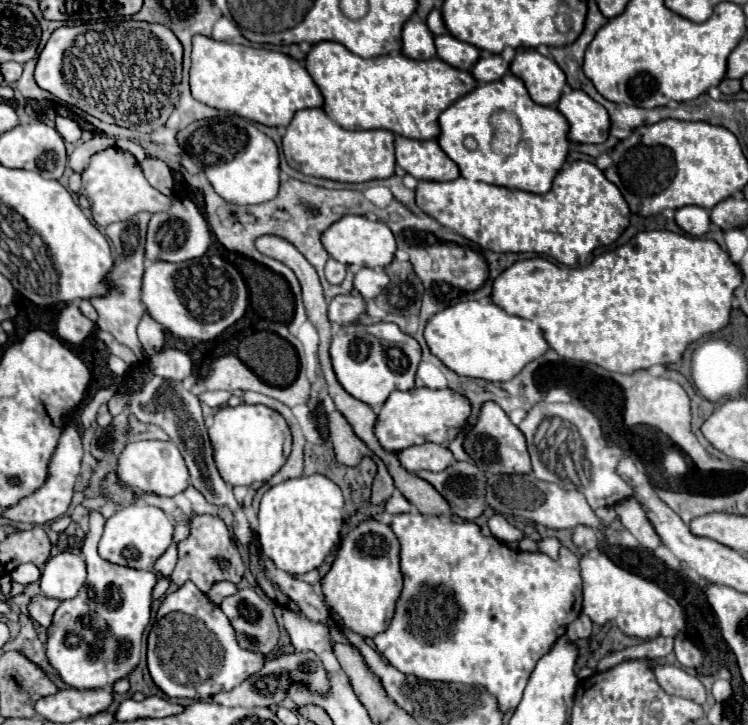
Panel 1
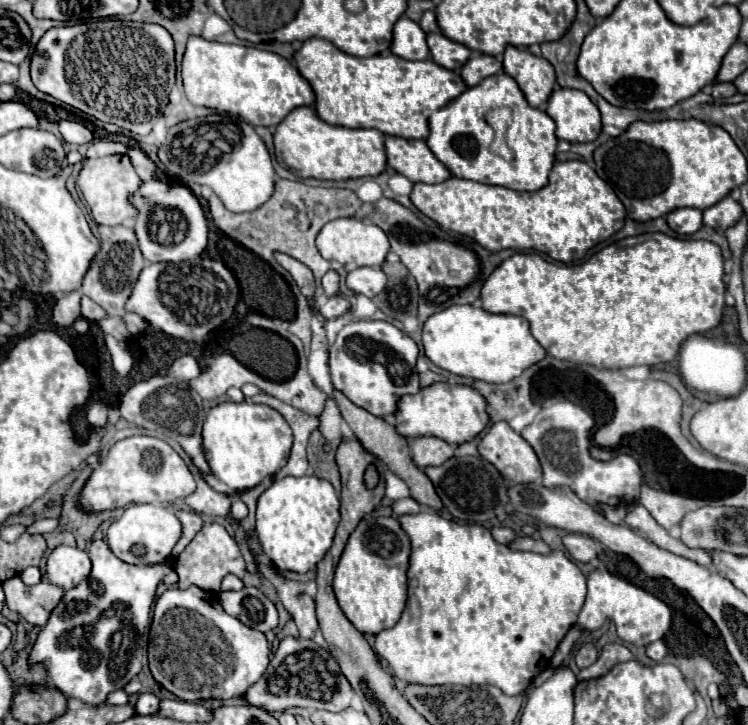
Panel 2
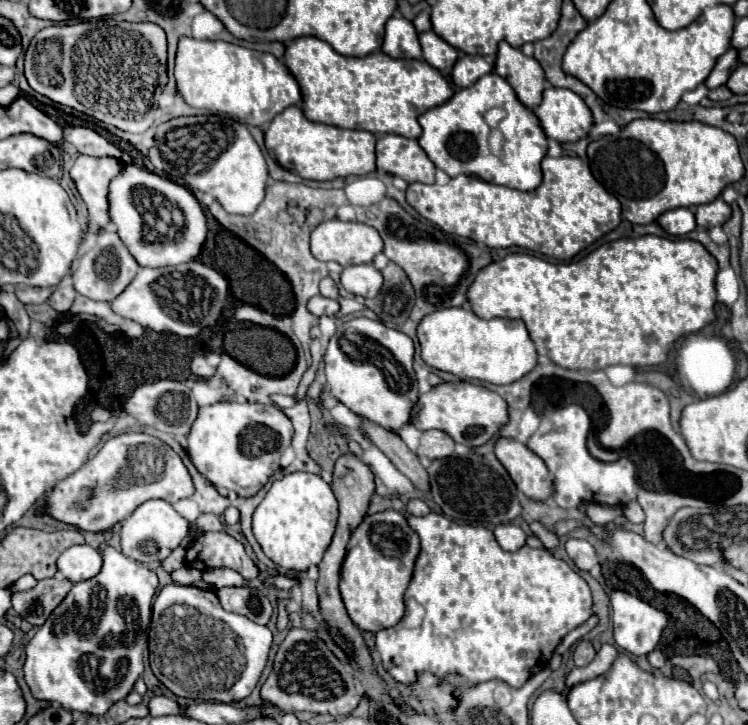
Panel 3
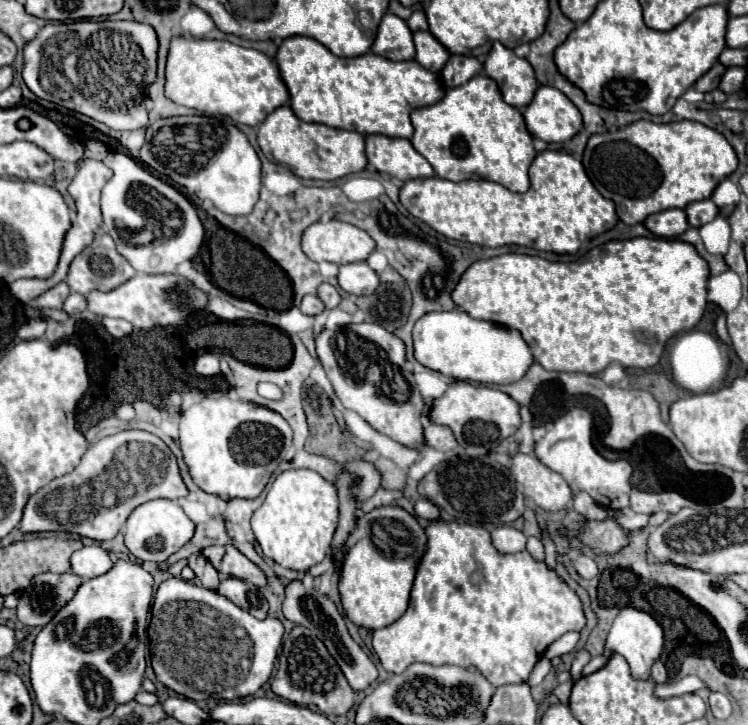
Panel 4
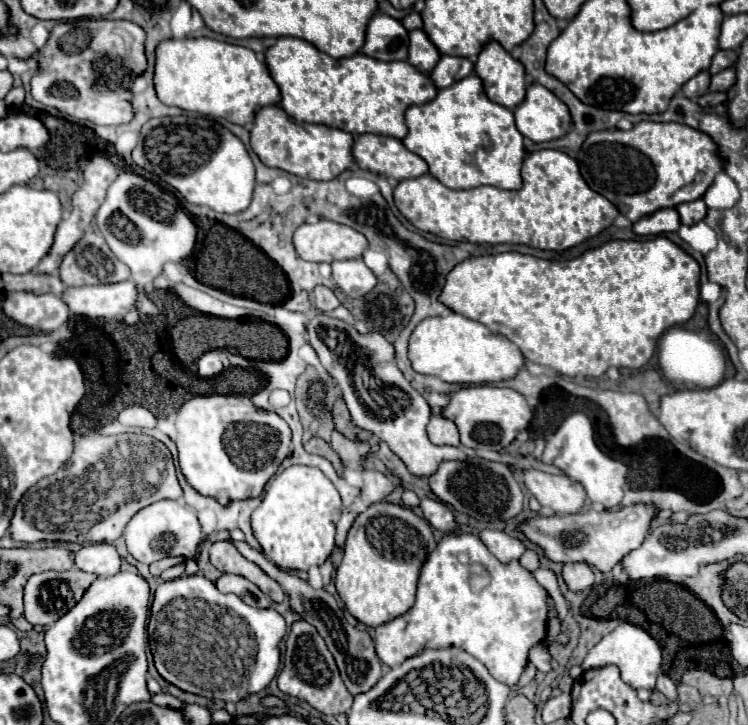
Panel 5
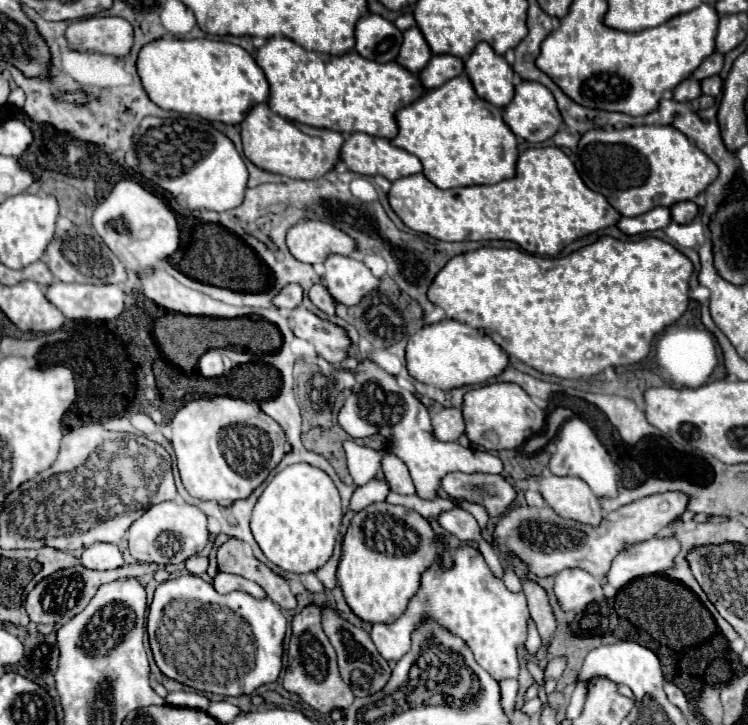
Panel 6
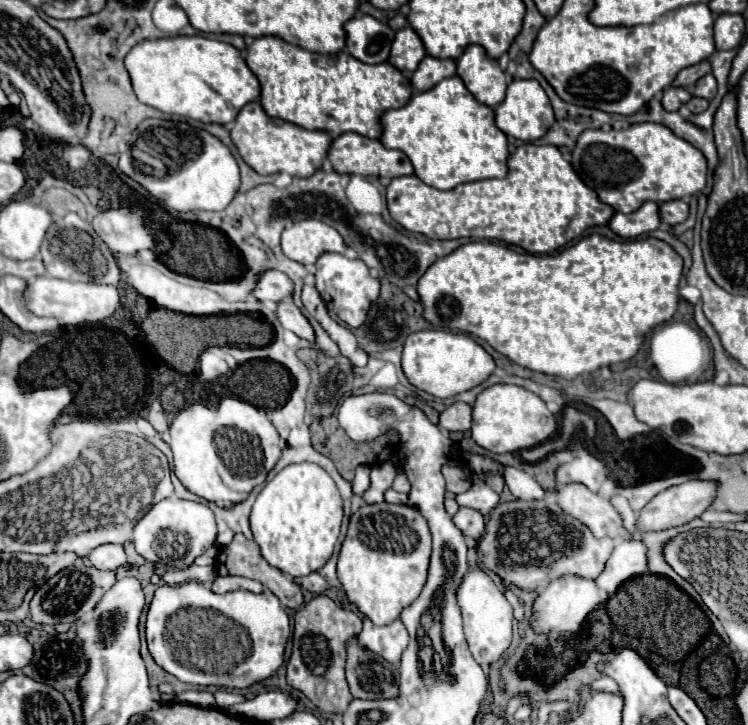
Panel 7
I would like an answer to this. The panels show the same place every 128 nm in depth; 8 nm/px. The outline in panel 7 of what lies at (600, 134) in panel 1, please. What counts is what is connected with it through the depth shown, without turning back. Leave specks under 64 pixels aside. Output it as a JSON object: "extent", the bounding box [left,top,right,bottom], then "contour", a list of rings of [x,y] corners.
{"extent":[494,80,556,142],"contour":[[[514,80],[512,84],[508,84],[506,100],[500,106],[496,106],[494,112],[496,112],[498,128],[504,134],[514,136],[524,142],[532,142],[532,140],[542,138],[556,122],[554,112],[552,112],[552,104],[550,104],[544,88],[536,80]]]}

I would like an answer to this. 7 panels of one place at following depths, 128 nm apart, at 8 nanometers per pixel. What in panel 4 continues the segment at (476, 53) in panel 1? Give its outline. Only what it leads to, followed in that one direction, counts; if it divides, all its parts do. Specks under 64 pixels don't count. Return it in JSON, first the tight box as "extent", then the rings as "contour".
{"extent":[414,32,450,74],"contour":[[[414,32],[414,44],[416,60],[430,72],[438,74],[440,68],[444,68],[450,52],[430,32]]]}

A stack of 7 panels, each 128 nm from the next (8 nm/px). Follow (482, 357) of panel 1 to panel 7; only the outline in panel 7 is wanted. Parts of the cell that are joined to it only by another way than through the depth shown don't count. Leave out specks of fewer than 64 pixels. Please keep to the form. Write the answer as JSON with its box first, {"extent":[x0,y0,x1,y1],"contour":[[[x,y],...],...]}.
{"extent":[402,330,496,398],"contour":[[[420,330],[408,336],[408,340],[404,342],[402,370],[406,378],[416,388],[436,398],[452,398],[460,392],[466,392],[482,384],[494,372],[494,368],[496,368],[494,358],[476,340],[462,332]]]}

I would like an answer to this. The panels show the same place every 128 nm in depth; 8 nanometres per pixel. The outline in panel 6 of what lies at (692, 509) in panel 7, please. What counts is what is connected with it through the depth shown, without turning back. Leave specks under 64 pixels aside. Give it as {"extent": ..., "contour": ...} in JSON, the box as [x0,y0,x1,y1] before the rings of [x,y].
{"extent":[494,492,688,578],"contour":[[[682,492],[654,494],[608,512],[598,526],[562,518],[550,506],[514,506],[500,518],[494,538],[506,558],[510,554],[518,554],[536,576],[558,574],[564,568],[582,568],[592,576],[602,578],[608,574],[608,568],[618,552],[628,548],[628,544],[638,544],[656,536],[686,510],[686,504],[688,496]]]}

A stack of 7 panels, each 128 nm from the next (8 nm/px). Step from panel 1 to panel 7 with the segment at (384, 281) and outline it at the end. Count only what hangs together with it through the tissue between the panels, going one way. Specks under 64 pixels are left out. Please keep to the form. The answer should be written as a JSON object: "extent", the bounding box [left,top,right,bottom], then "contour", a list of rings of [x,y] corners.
{"extent":[316,254,380,328],"contour":[[[322,254],[316,262],[316,288],[322,294],[326,306],[330,312],[334,312],[342,322],[356,328],[364,324],[366,314],[370,310],[370,304],[378,298],[380,292],[380,280],[370,276],[368,266],[362,260],[350,260],[342,254]]]}

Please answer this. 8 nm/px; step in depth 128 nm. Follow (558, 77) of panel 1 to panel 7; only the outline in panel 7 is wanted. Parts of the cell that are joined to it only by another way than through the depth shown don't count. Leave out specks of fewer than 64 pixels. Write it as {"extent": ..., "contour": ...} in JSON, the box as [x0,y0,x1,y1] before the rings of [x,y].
{"extent":[456,44,506,108],"contour":[[[476,44],[468,46],[456,64],[458,76],[478,102],[494,108],[504,100],[506,76],[498,66],[498,60],[488,58],[484,48]]]}

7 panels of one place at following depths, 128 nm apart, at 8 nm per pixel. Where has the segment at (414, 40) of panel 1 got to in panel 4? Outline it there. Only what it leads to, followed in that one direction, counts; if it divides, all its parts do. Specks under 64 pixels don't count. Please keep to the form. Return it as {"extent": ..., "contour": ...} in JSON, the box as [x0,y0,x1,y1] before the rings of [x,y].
{"extent":[372,14,416,60],"contour":[[[386,14],[378,26],[376,40],[372,44],[372,52],[388,58],[388,60],[412,60],[416,54],[412,32],[408,24],[396,14]]]}

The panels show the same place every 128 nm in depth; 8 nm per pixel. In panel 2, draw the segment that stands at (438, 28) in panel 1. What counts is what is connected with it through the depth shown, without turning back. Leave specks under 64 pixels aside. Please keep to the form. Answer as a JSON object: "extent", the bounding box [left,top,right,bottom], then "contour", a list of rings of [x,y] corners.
{"extent":[420,10,438,32],"contour":[[[434,10],[424,12],[424,16],[422,16],[422,20],[420,20],[420,26],[424,28],[424,32],[438,32],[438,24],[436,24],[436,14],[434,14]]]}

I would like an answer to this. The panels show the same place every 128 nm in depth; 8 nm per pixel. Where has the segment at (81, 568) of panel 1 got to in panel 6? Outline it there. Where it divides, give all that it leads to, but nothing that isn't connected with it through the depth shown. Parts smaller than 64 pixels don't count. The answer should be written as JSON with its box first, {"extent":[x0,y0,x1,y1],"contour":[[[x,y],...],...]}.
{"extent":[82,544,124,570],"contour":[[[92,544],[82,554],[82,566],[90,570],[112,570],[124,564],[124,558],[116,544]]]}

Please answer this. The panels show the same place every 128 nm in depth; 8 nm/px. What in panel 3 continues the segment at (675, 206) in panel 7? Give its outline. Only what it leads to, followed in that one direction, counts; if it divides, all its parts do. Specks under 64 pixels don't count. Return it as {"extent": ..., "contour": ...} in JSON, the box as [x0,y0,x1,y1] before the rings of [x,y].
{"extent":[696,198,732,228],"contour":[[[716,198],[710,204],[702,204],[696,208],[696,224],[698,228],[714,228],[714,226],[722,226],[728,216],[732,216],[730,206],[722,200]]]}

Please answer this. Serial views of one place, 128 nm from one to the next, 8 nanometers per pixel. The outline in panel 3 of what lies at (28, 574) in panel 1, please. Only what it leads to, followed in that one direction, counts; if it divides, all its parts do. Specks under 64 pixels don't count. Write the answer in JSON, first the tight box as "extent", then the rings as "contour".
{"extent":[12,574,36,592],"contour":[[[24,574],[20,580],[16,580],[16,584],[12,584],[12,592],[22,592],[22,590],[30,590],[30,588],[34,588],[36,586],[36,578],[34,576],[28,576],[28,574]]]}

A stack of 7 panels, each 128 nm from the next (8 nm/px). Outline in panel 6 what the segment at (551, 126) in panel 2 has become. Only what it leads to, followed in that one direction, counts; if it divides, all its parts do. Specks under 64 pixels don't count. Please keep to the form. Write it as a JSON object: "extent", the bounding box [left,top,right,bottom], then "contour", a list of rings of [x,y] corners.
{"extent":[392,74,518,188],"contour":[[[460,74],[448,80],[444,86],[426,92],[414,104],[402,108],[396,114],[398,120],[398,136],[392,140],[394,146],[408,150],[418,156],[424,166],[424,176],[436,184],[438,188],[458,188],[458,186],[474,186],[474,184],[498,184],[516,174],[518,160],[518,140],[510,126],[502,118],[502,108],[488,104],[482,100],[466,74]]]}

